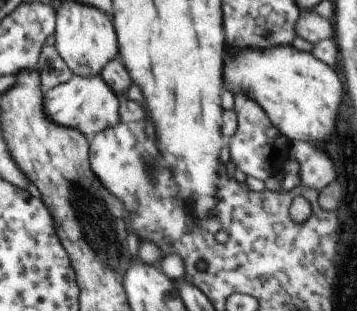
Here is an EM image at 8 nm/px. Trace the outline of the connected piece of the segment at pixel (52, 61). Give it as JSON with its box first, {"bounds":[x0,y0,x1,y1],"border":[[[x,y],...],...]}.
{"bounds":[36,44,73,88],"border":[[[45,44],[36,64],[40,76],[40,84],[45,88],[53,88],[73,78],[73,71],[61,58],[55,45]]]}

